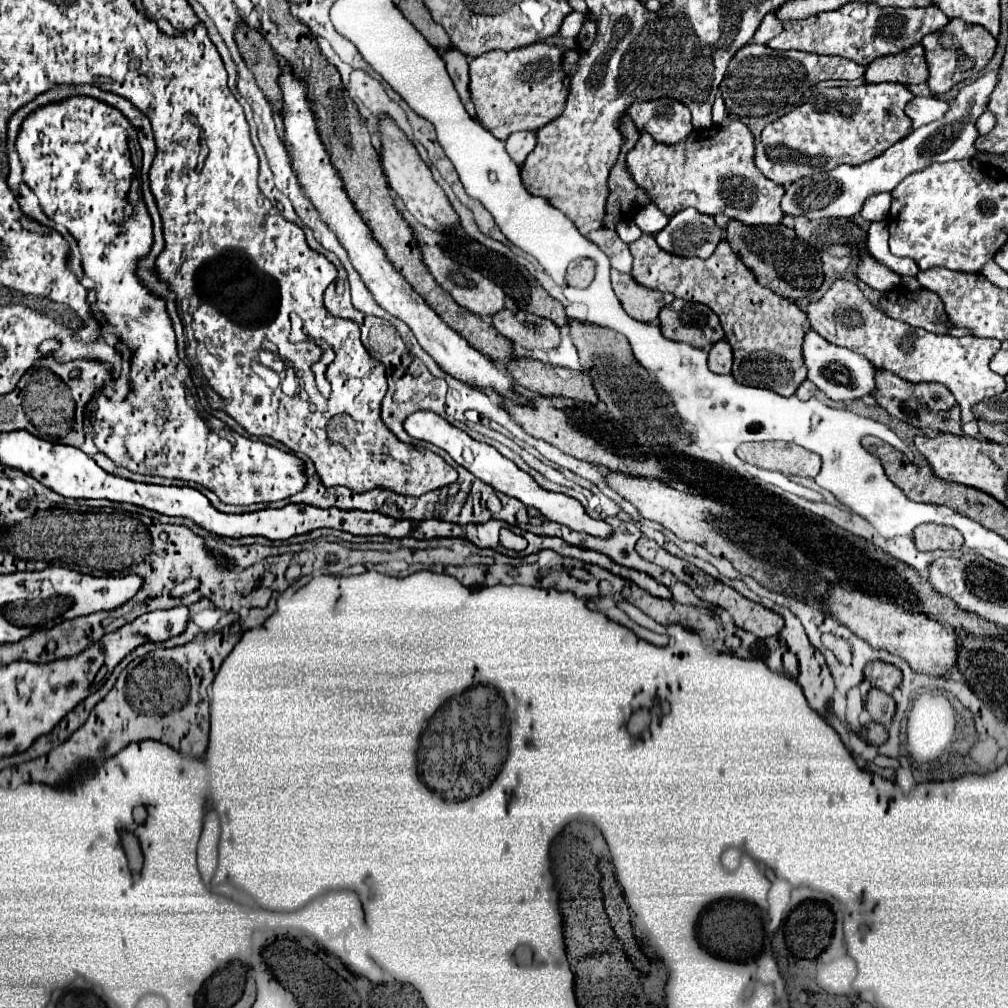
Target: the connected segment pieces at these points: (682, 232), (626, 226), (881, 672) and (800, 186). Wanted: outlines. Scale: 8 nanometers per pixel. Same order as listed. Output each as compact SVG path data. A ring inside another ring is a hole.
M692 208L672 216L668 226L656 234L656 242L662 250L676 256L698 258L710 258L724 238L726 232L714 222L714 216L700 214Z
M622 222L622 224L618 224L616 232L618 232L618 236L620 236L624 242L628 242L628 244L634 242L634 240L638 240L638 238L642 236L640 228L638 228L636 224L632 224L632 222Z
M874 660L874 662L868 662L864 666L864 678L874 688L880 688L882 692L892 694L900 686L900 682L902 682L902 672L896 666L892 666L892 664Z
M998 68L992 72L986 72L978 76L974 82L962 86L950 104L948 112L926 124L918 130L910 132L906 138L884 150L874 160L868 160L860 166L838 166L830 172L818 172L808 178L800 178L792 182L780 202L780 210L786 216L806 216L806 218L852 218L860 212L864 200L878 192L890 192L894 190L900 180L904 180L908 174L922 170L924 166L932 162L950 162L950 160L964 160L974 158L980 154L980 150L974 146L978 134L976 120L982 116L990 102L990 94L994 92L998 84Z

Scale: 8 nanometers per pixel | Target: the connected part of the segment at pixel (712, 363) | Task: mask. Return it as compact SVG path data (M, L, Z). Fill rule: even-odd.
M720 340L712 346L708 356L708 366L714 374L730 374L732 370L732 348L726 340Z

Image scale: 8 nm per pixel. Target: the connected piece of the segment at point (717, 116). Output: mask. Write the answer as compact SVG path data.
M721 96L716 97L712 106L712 120L715 125L720 125L726 114L726 106Z

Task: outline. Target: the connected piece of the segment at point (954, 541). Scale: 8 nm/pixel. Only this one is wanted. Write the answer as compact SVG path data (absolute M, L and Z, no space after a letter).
M924 524L914 530L918 550L958 550L964 544L962 534L950 526Z

